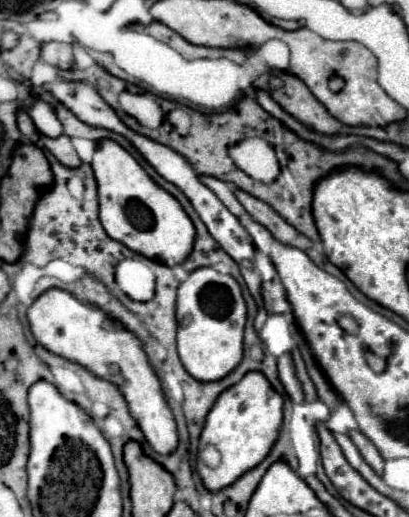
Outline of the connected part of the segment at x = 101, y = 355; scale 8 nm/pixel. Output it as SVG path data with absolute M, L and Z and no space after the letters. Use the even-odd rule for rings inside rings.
M64 289L44 291L30 305L28 321L34 339L50 353L74 361L86 367L90 373L118 385L124 399L128 401L132 417L138 421L146 441L156 453L168 455L176 449L178 433L174 415L166 403L160 379L156 377L154 367L144 353L144 345L132 331L110 319L104 311L100 311L100 307L92 307L92 303L80 303L72 293Z

